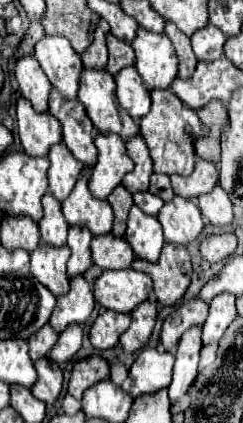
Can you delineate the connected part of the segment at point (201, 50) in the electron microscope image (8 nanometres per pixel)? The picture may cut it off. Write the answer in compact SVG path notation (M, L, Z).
M209 24L203 30L197 30L191 36L191 44L193 44L193 52L201 62L211 62L211 60L219 60L223 58L223 46L225 46L225 36L223 32Z

